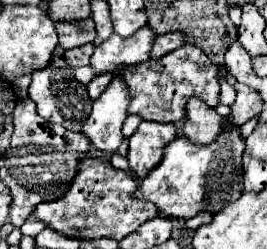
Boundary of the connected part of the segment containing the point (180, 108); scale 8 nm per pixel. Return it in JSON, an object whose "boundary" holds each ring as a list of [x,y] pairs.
{"boundary":[[[181,45],[173,53],[149,59],[141,65],[127,67],[119,73],[119,77],[127,83],[131,103],[129,113],[139,115],[141,119],[155,121],[155,123],[177,123],[185,119],[185,105],[191,97],[199,97],[209,107],[217,107],[219,103],[219,67],[211,65],[209,57],[197,49],[195,45]]]}

